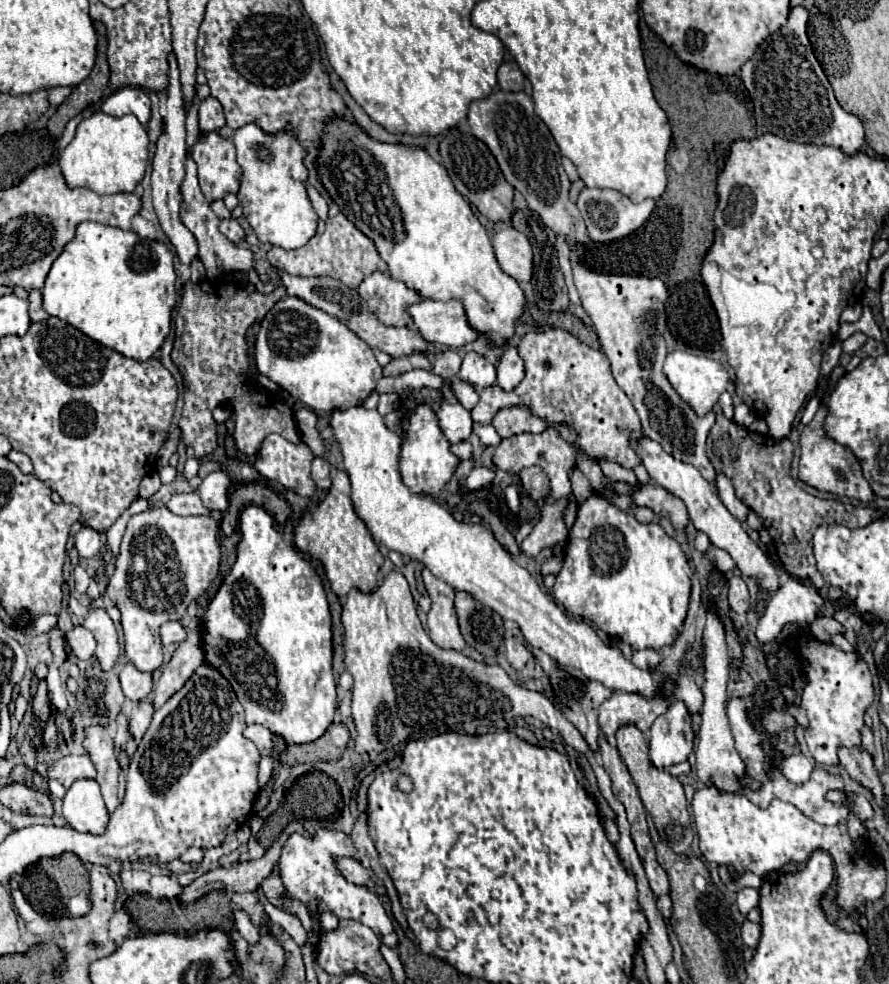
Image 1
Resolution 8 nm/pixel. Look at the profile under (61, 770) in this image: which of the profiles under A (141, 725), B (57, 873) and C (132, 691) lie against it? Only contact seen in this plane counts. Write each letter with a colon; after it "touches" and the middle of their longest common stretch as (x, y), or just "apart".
A: apart
B: apart
C: apart

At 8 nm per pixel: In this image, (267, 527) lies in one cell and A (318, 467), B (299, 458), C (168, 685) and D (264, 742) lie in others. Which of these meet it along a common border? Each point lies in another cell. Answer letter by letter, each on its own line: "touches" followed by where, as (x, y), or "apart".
A: apart
B: apart
C: touches (202, 639)
D: touches (261, 725)

